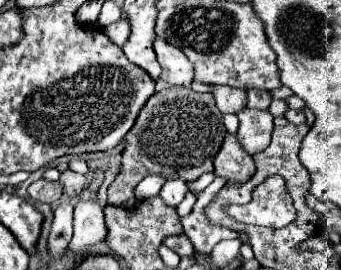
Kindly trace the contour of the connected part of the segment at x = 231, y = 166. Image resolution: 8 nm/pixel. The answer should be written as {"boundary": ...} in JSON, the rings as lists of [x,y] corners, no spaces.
{"boundary":[[[225,135],[219,153],[215,155],[215,175],[225,177],[225,181],[243,183],[255,173],[255,163],[251,155],[237,141],[237,135]]]}

